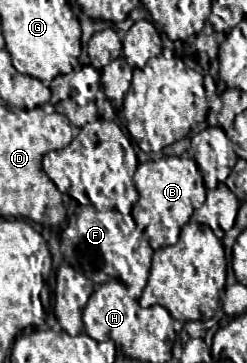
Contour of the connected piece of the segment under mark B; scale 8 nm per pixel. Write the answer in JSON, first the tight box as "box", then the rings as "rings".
{"box":[132,155,206,249],"rings":[[[175,155],[163,157],[159,161],[147,161],[137,167],[133,181],[139,193],[139,199],[132,210],[137,228],[147,235],[149,243],[153,243],[153,249],[177,243],[179,231],[189,221],[194,207],[201,206],[206,200],[206,187],[196,162]]]}

